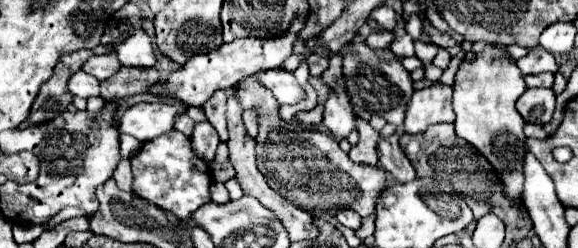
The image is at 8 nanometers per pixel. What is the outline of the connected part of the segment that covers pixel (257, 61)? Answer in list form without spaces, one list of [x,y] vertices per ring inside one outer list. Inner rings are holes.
[[[296,17],[292,27],[288,29],[288,33],[284,33],[282,37],[276,37],[276,39],[254,39],[254,37],[234,39],[232,43],[224,43],[222,47],[218,47],[210,53],[190,57],[186,61],[186,65],[182,65],[182,69],[170,73],[170,79],[164,83],[168,89],[162,87],[162,89],[152,91],[152,93],[160,95],[160,97],[180,99],[186,105],[202,107],[204,101],[208,101],[212,97],[212,93],[216,93],[218,89],[228,89],[228,87],[236,85],[240,79],[248,77],[248,75],[256,75],[258,71],[280,69],[282,63],[286,61],[286,57],[292,55],[296,35],[302,27],[304,27],[304,21],[300,17]]]

